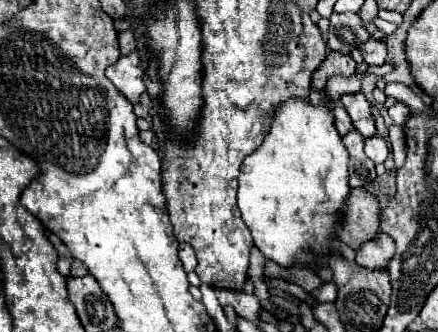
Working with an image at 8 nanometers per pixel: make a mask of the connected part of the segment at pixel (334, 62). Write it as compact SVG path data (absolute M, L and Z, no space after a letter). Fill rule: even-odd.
M329 51L325 61L321 63L321 67L315 69L313 79L311 79L311 87L315 91L321 91L325 87L325 81L327 81L329 75L335 75L335 73L351 75L355 71L355 67L357 67L357 63L353 61L351 55L341 53L341 51Z

